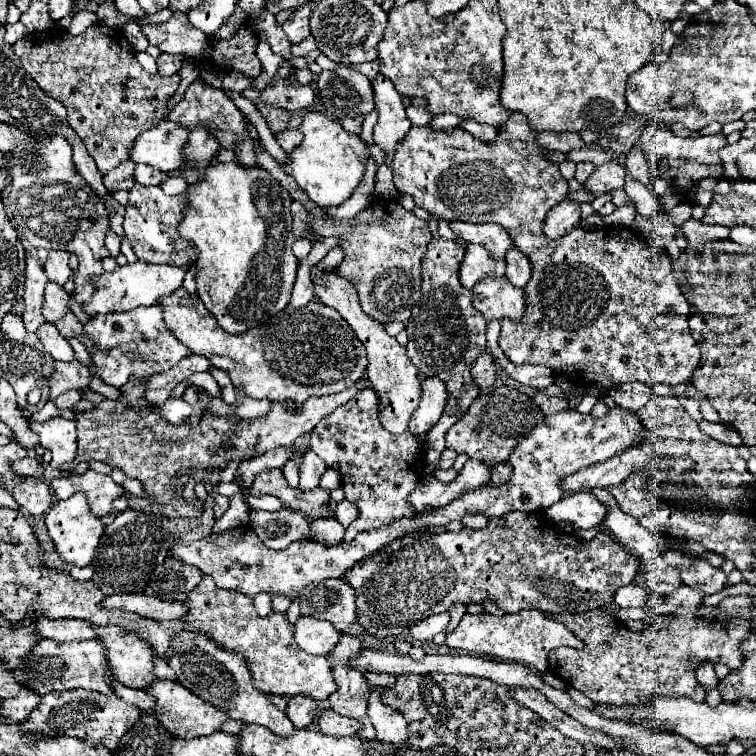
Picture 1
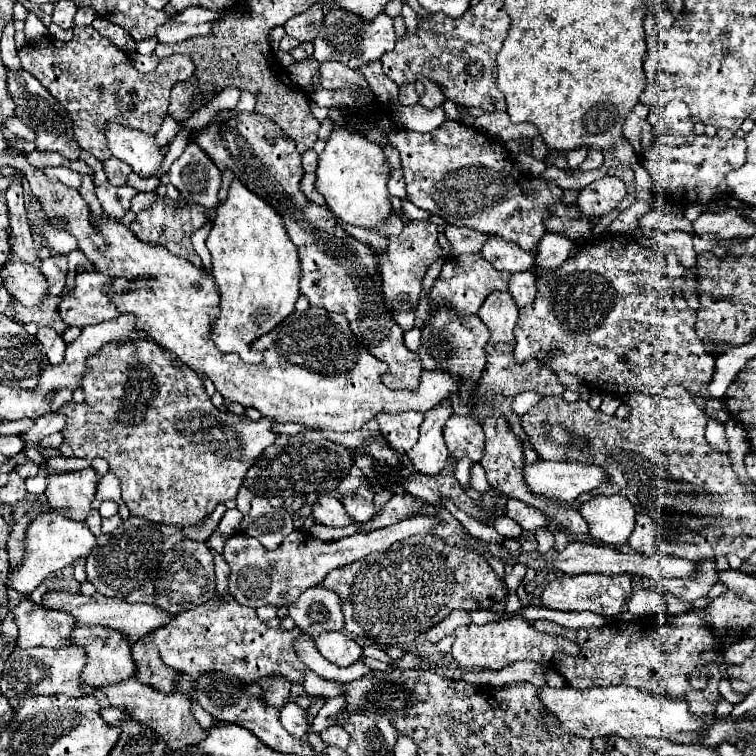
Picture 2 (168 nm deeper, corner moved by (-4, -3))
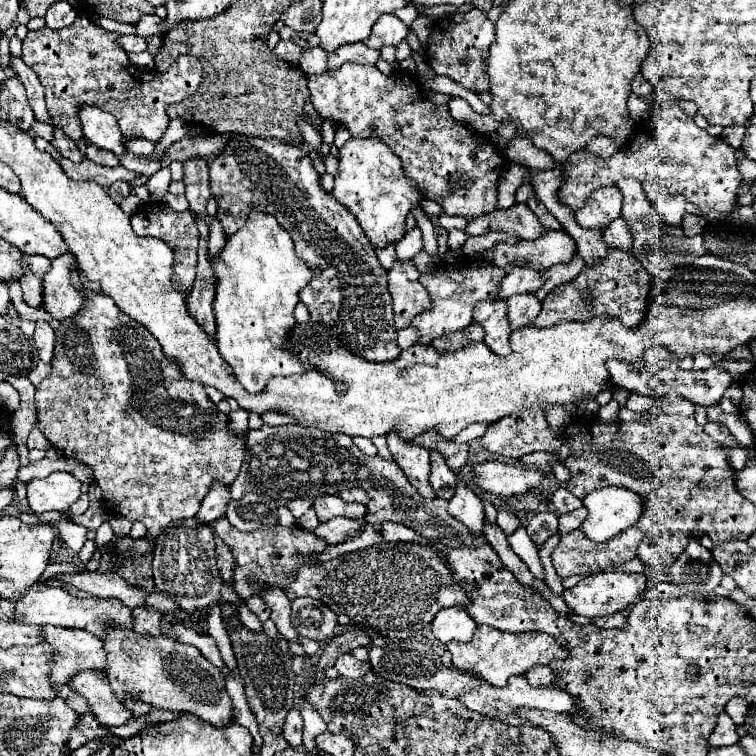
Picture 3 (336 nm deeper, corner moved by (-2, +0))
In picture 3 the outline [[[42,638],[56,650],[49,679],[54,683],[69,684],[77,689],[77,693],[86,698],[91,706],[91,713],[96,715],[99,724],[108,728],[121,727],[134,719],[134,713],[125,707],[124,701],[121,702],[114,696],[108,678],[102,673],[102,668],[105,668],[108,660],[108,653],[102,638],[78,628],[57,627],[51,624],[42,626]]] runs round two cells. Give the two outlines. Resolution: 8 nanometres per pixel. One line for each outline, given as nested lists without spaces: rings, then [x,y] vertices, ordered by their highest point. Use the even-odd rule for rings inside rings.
[[[42,626],[42,638],[56,650],[49,679],[57,684],[68,684],[79,672],[102,671],[108,653],[102,638],[78,628]]]
[[[102,671],[79,672],[68,681],[69,686],[85,697],[91,706],[92,715],[96,715],[99,724],[106,727],[121,727],[134,719],[134,713],[114,696],[113,689]]]

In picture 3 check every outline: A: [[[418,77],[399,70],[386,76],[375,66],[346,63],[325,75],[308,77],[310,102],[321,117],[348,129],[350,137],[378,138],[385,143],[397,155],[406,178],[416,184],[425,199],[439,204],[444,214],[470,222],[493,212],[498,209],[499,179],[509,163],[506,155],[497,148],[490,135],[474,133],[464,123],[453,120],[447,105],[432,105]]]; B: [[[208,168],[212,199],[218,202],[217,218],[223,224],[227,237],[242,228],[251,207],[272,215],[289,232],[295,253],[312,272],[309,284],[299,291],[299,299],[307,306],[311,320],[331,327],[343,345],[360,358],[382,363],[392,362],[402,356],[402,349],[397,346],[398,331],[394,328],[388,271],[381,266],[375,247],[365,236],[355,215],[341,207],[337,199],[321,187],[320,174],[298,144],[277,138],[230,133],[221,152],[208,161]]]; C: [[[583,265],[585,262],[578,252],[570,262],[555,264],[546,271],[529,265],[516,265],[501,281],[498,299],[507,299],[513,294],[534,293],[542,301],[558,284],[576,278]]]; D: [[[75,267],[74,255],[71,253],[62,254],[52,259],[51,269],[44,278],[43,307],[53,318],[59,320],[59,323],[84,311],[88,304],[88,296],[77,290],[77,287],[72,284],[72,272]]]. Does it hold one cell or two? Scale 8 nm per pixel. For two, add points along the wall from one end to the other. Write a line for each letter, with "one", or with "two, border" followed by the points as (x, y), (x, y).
A: one
B: one
C: two, border (542, 271), (545, 276), (544, 282), (534, 293)
D: one

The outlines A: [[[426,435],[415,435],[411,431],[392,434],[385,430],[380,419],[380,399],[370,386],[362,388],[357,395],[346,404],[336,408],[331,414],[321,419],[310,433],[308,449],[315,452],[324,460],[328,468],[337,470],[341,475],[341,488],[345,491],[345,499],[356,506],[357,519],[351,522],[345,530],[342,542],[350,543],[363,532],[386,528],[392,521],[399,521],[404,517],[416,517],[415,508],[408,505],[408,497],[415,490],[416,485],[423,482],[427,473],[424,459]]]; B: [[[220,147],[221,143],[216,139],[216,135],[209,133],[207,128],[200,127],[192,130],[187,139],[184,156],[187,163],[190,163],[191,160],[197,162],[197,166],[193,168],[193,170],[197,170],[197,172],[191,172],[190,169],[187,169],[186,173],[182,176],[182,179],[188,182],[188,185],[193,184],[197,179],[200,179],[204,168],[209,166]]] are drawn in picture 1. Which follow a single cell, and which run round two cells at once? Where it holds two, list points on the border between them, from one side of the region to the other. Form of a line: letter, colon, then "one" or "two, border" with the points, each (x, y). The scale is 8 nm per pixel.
A: one
B: one

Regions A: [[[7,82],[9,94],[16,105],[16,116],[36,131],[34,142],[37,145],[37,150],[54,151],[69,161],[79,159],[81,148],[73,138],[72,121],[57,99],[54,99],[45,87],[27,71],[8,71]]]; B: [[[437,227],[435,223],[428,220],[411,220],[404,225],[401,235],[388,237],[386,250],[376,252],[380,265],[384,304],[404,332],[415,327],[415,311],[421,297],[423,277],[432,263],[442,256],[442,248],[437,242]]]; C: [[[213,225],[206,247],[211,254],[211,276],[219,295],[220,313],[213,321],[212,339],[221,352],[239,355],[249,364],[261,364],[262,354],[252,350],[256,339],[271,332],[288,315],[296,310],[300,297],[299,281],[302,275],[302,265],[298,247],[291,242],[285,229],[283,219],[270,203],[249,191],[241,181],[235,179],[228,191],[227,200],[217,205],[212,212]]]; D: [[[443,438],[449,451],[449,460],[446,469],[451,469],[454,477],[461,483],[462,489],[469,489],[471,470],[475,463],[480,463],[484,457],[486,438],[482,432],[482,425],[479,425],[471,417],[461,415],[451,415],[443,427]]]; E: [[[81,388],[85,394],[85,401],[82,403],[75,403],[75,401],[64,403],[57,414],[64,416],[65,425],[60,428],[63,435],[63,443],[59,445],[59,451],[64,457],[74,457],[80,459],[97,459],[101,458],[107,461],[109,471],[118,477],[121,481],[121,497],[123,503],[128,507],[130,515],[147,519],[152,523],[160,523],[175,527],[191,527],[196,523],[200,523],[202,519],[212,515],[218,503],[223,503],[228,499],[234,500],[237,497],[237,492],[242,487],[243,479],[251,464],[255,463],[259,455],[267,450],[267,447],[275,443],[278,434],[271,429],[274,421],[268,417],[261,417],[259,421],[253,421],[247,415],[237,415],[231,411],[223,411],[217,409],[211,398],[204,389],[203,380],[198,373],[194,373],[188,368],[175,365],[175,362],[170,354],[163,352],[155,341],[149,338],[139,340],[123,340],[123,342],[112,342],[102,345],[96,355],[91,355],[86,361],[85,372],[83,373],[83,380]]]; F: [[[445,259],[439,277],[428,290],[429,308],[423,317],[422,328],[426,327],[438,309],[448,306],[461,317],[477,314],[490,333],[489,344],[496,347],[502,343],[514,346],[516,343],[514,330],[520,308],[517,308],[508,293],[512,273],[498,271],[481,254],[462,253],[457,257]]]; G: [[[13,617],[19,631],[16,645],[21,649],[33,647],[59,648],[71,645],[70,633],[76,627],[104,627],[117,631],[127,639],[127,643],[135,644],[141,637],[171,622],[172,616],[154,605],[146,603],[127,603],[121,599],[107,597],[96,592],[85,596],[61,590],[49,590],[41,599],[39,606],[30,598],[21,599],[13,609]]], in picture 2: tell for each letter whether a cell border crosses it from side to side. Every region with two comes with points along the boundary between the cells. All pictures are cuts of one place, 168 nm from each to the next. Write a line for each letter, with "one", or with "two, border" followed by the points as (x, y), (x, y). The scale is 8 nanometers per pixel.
A: one
B: one
C: one
D: two, border (449, 459), (455, 460), (463, 455), (467, 456), (474, 463)
E: one
F: two, border (507, 292), (501, 290), (491, 292), (483, 300), (478, 311), (475, 313)
G: two, border (39, 606), (67, 612), (72, 616), (73, 623), (76, 626)

